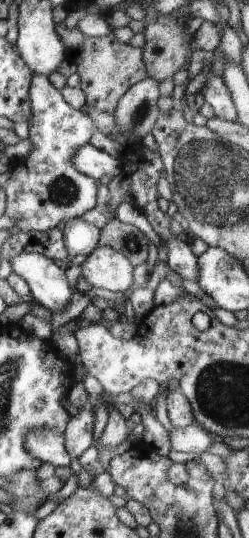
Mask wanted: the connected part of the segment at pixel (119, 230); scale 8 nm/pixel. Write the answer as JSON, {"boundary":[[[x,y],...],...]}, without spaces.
{"boundary":[[[117,218],[107,222],[99,238],[99,246],[107,246],[121,252],[133,267],[146,262],[149,243],[148,237],[135,225],[122,223]]]}

